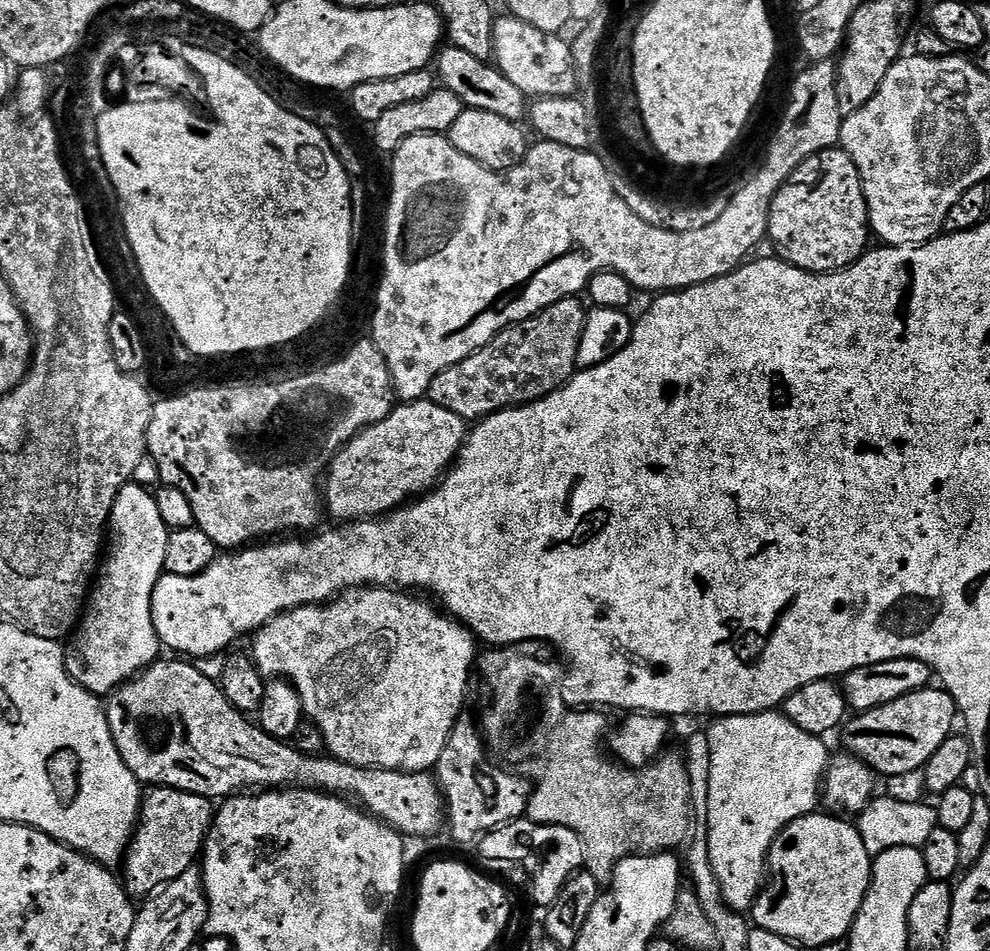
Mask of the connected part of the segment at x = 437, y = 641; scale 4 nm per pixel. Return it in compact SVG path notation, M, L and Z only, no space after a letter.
M392 586L349 588L347 592L341 592L329 600L327 604L307 604L301 608L292 608L289 612L275 616L270 623L262 625L251 640L250 659L256 663L261 676L287 680L296 688L296 692L302 698L305 717L316 723L317 730L324 735L324 744L328 747L325 749L331 755L354 766L385 768L395 772L427 772L435 769L438 758L442 758L442 750L446 750L446 742L454 730L456 721L465 711L464 695L468 692L468 679L472 674L474 676L474 665L478 657L478 649L476 650L478 641L465 625L441 611L431 599L421 598L419 595L409 594Z

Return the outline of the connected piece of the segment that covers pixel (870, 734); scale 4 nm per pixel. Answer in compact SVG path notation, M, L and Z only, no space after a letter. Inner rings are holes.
M929 686L902 698L894 698L894 702L886 702L886 706L853 715L843 725L842 733L844 744L848 747L845 749L869 764L873 772L881 777L908 776L911 772L919 773L930 758L938 754L942 742L953 735L955 728L952 727L956 720L958 724L954 698L943 687Z

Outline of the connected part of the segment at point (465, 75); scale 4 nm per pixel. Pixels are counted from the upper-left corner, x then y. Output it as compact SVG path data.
M444 46L435 57L434 68L438 73L439 83L449 88L464 103L465 108L486 110L490 114L498 114L502 118L517 122L525 119L530 108L529 97L522 90L518 90L518 86L514 86L514 82L510 82L510 78L506 78L506 74L502 74L495 63L474 58L474 54L461 48Z

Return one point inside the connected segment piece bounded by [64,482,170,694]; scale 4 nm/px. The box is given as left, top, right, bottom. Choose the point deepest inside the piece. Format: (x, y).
(116, 639)

